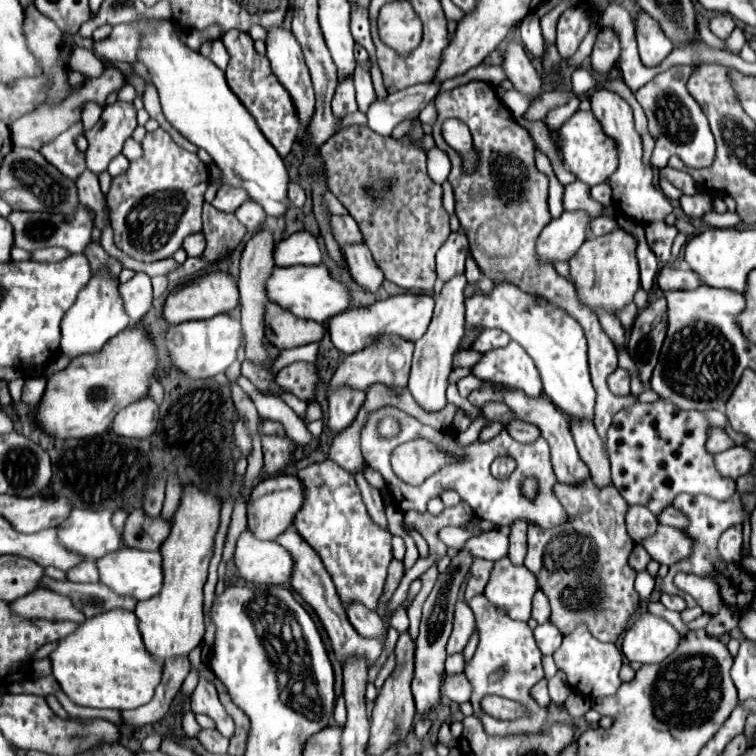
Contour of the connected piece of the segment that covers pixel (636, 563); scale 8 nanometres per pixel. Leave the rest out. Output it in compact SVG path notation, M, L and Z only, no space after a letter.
M636 545L636 547L632 549L632 553L630 553L630 565L632 565L632 569L634 569L636 573L644 571L646 565L650 563L650 559L652 559L652 557L646 553L646 549L644 549L642 545Z

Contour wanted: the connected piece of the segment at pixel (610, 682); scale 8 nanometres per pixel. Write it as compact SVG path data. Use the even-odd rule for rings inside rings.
M580 625L576 627L574 633L566 635L560 649L554 653L554 663L560 671L566 673L568 687L586 699L598 699L598 697L608 697L616 695L618 687L622 685L618 673L622 667L622 653L614 643L602 643L590 635L590 631Z

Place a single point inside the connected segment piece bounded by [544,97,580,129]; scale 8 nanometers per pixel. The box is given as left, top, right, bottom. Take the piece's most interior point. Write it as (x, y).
(555, 118)

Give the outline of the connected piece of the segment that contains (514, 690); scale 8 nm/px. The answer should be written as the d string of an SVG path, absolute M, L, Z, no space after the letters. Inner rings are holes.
M476 595L468 601L468 607L474 611L476 617L476 629L478 629L478 647L470 663L464 667L464 675L468 677L472 685L472 697L470 703L474 707L474 715L480 717L484 731L488 735L510 735L510 733L540 733L544 729L544 723L548 719L548 711L540 707L532 695L530 689L544 677L542 671L542 653L534 641L532 629L524 621L512 621L508 613L500 613L496 605L492 605L484 595ZM486 695L500 695L506 699L514 699L530 709L530 717L518 719L518 721L498 721L490 715L484 715L480 709L480 701Z

